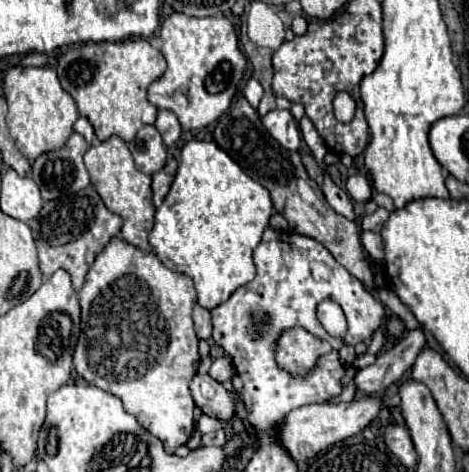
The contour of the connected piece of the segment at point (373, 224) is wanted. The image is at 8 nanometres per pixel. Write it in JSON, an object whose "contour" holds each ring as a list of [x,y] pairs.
{"contour":[[[378,208],[374,214],[368,214],[362,222],[362,230],[372,230],[372,232],[378,232],[382,228],[382,224],[388,220],[390,212],[384,210],[384,208]]]}

